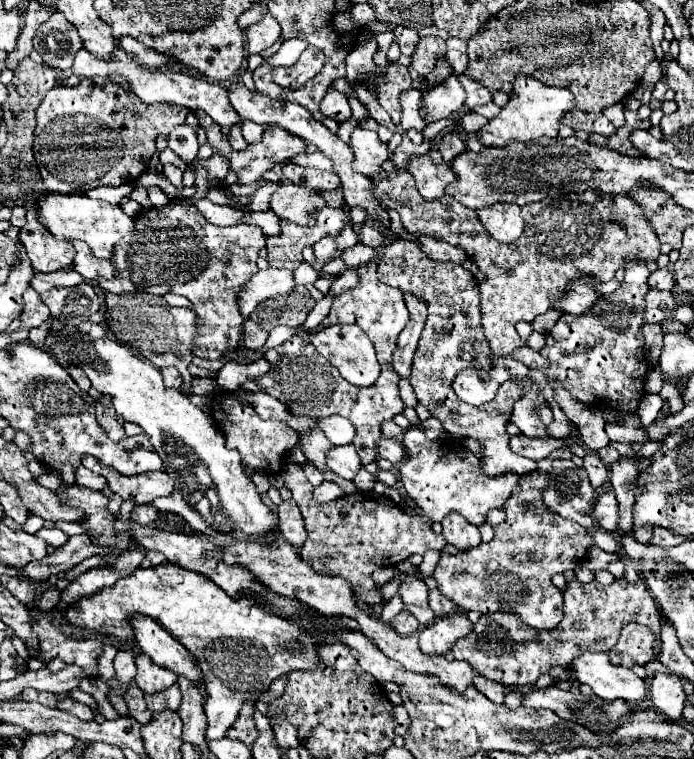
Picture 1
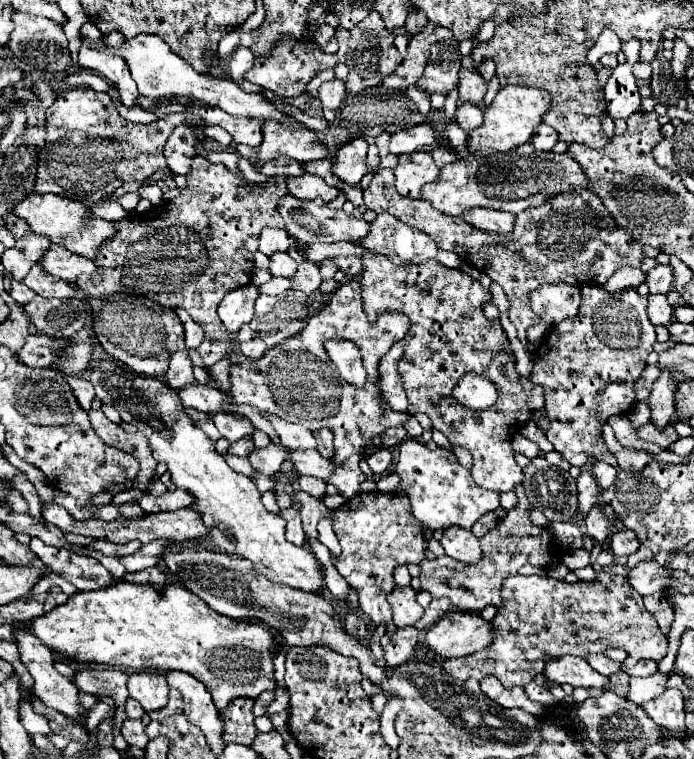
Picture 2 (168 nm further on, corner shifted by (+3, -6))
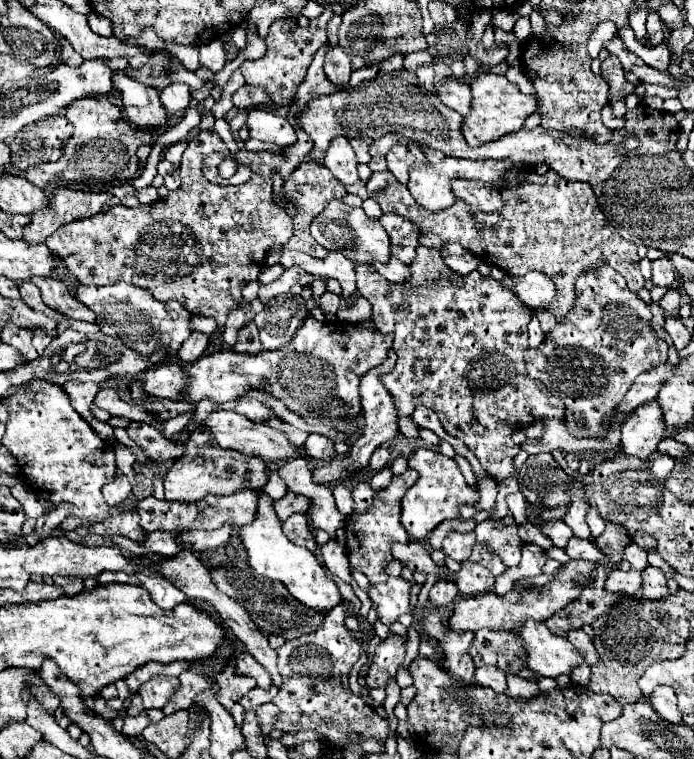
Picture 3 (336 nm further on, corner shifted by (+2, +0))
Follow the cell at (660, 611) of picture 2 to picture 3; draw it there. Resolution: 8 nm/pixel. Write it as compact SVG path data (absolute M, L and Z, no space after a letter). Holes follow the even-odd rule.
M649 566L643 572L643 588L641 594L651 598L651 600L659 600L663 596L669 596L669 588L667 588L667 578L663 574L661 568L653 568Z

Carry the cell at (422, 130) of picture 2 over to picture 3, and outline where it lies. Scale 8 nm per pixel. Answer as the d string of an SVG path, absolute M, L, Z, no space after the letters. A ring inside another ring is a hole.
M385 134L383 138L375 140L375 142L371 144L371 148L369 148L371 158L375 158L375 156L385 156L385 154L391 150L391 146L395 146L397 142L399 142L399 136L395 136L395 134Z

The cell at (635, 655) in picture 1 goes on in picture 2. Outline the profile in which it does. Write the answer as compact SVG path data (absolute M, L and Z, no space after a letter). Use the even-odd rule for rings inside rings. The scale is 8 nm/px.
M590 654L590 658L586 658L586 660L590 662L590 666L592 666L594 670L598 670L600 674L606 674L606 676L612 676L612 674L616 674L618 670L622 670L622 664L606 658L604 654Z

